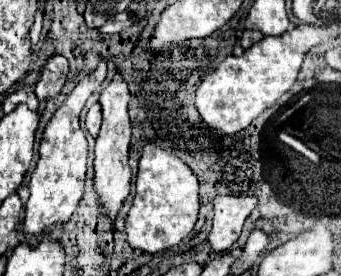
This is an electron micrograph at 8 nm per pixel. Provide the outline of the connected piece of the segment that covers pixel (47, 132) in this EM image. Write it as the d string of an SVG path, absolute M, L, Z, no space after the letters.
M101 62L97 70L85 76L73 92L65 98L65 102L57 108L43 130L43 138L39 144L39 162L29 180L29 200L25 204L25 220L23 230L29 236L39 236L53 228L55 224L65 224L75 212L79 200L85 190L85 172L87 172L87 140L79 126L79 114L87 102L87 98L97 90L97 86L105 80L107 64Z

